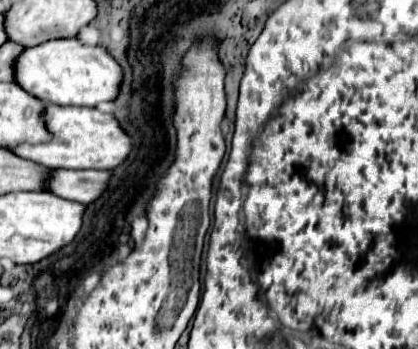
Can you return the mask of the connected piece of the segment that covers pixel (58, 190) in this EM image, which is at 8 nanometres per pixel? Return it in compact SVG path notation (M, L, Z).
M53 169L53 178L49 178L49 192L77 200L81 204L91 204L107 190L111 172L105 170Z

